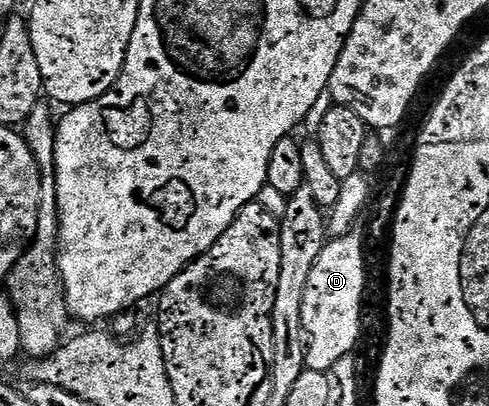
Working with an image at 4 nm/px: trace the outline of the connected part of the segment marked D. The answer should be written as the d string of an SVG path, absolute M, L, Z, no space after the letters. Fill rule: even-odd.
M357 230L336 235L326 241L323 250L316 259L315 267L307 280L307 289L303 294L303 326L306 342L306 363L308 369L328 373L345 356L350 355L361 334L361 310L365 294L365 276L367 280L367 260L363 258L363 240Z

